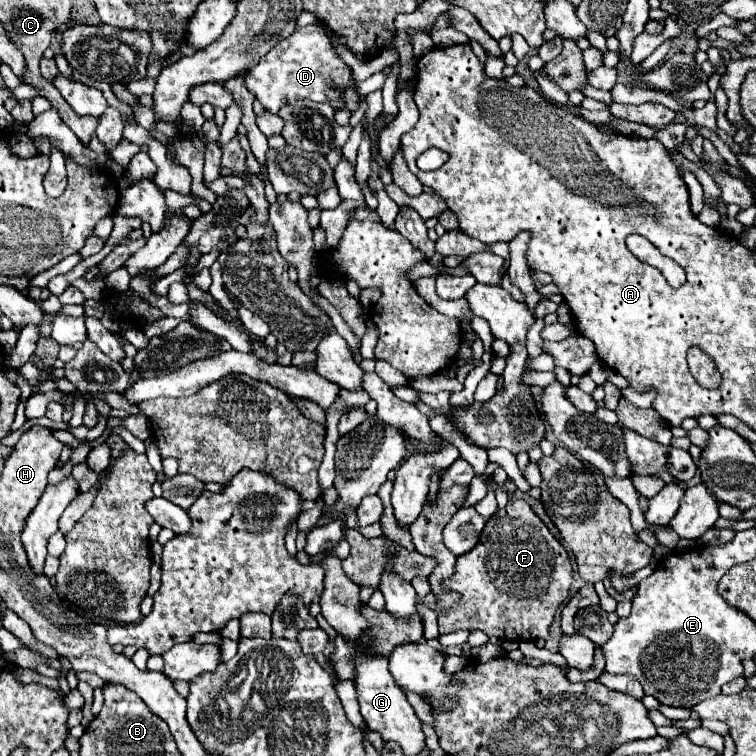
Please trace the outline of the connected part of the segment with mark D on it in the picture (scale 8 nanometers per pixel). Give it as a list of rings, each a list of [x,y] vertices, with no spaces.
[[[309,24],[297,28],[291,36],[281,40],[269,54],[265,54],[257,66],[245,74],[247,90],[265,106],[267,112],[279,114],[285,104],[309,98],[315,102],[327,102],[333,110],[345,108],[341,94],[355,86],[355,76],[351,66],[347,66],[337,54],[329,34],[319,24]]]

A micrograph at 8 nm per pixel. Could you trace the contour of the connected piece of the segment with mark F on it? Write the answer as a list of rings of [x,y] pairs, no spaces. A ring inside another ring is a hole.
[[[509,500],[505,510],[497,510],[487,520],[483,534],[473,550],[457,558],[453,576],[445,582],[451,590],[461,592],[461,604],[439,616],[439,634],[455,630],[481,630],[499,640],[547,640],[557,608],[567,602],[573,582],[571,558],[565,546],[549,532],[549,528],[533,514],[525,500]]]

